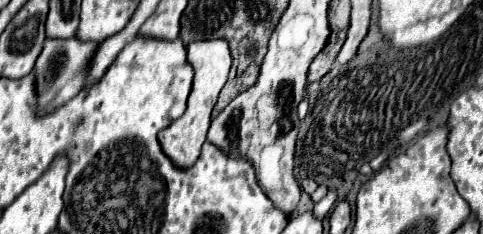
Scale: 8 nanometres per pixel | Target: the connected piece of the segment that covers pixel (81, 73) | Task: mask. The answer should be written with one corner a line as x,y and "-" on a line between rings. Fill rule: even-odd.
46,39
44,51
40,53
40,59
36,61
36,79
38,79
38,91
40,91
40,113
50,113
52,109
64,105
86,81
88,65
92,65
92,57
96,53
100,43
94,41
80,41
80,39

